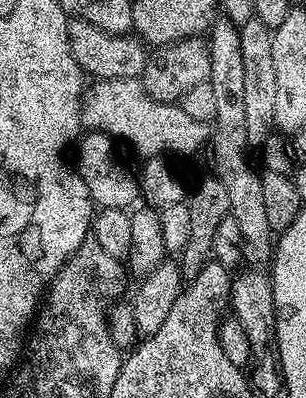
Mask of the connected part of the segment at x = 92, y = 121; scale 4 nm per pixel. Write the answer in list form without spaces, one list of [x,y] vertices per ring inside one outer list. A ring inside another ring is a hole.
[[[135,78],[94,81],[81,103],[81,120],[89,130],[98,130],[134,146],[141,156],[193,154],[211,138],[210,123],[195,120],[195,116],[187,116],[187,112],[183,112],[177,102],[155,100],[145,91],[144,81]]]

